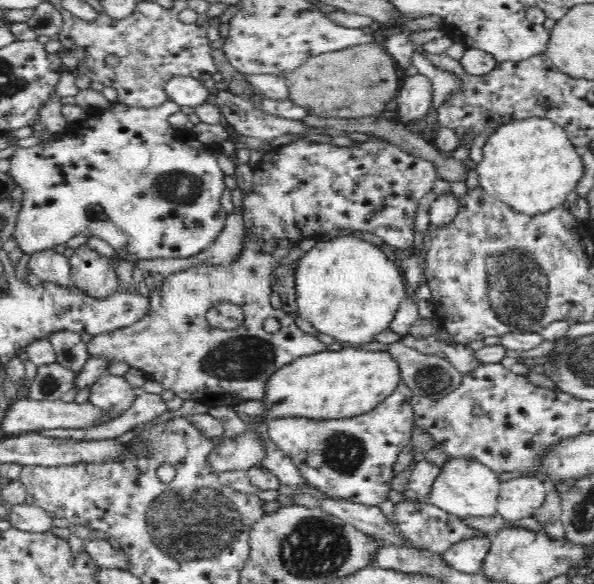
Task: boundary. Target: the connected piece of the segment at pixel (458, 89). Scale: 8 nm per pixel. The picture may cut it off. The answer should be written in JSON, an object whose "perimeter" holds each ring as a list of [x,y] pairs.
{"perimeter":[[[419,51],[413,53],[411,57],[412,64],[418,69],[418,72],[431,79],[431,103],[429,109],[438,110],[446,101],[466,93],[466,85],[454,71],[448,69],[439,69],[429,59],[419,54]]]}

